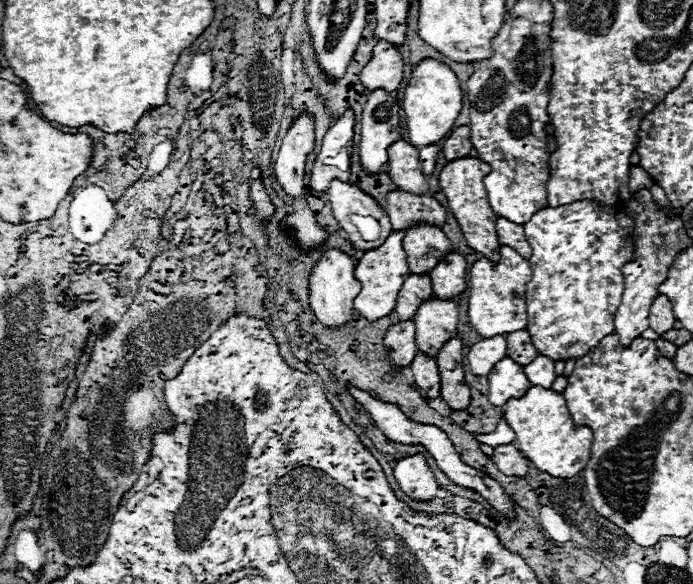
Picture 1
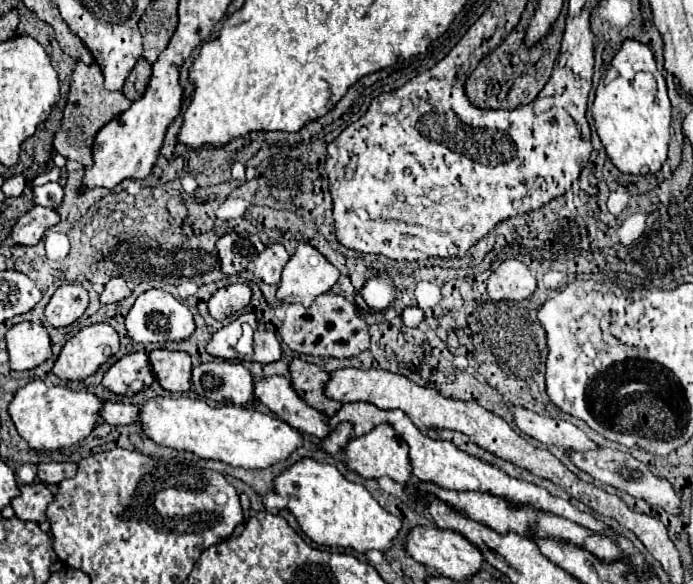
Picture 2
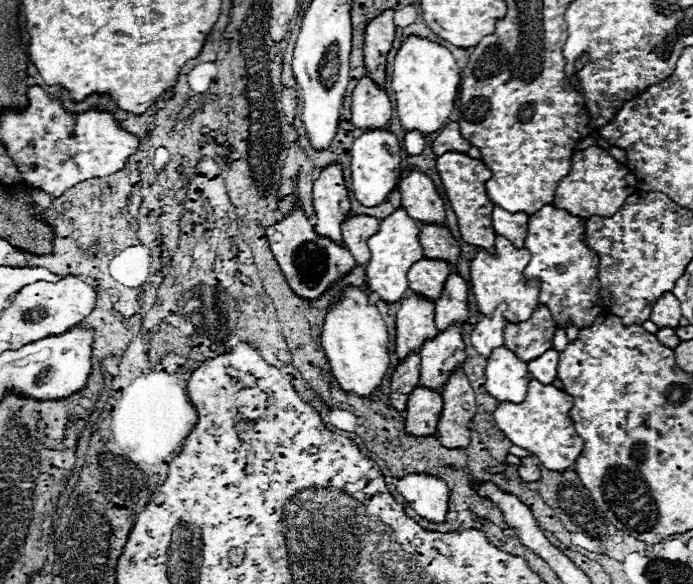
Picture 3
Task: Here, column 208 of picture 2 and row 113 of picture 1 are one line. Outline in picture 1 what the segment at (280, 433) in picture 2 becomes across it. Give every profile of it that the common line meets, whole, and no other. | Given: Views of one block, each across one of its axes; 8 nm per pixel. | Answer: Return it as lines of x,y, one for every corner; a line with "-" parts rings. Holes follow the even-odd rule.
422,60
404,90
404,104
406,122
408,122
408,142
412,146
430,146
442,140
454,126
460,110
462,110
462,90
456,74
438,60

